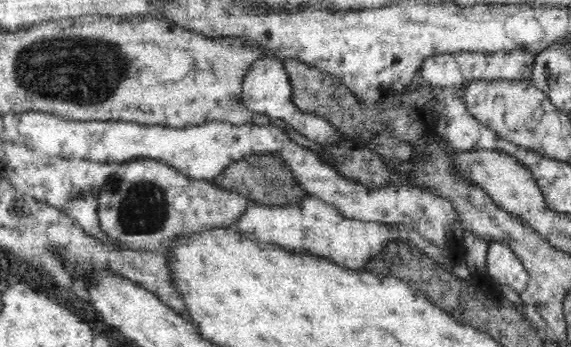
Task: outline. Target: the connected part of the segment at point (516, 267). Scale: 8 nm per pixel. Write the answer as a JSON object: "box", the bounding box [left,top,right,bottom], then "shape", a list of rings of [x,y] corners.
{"box":[486,242,529,294],"shape":[[[489,242],[486,256],[486,275],[497,285],[507,285],[521,294],[527,286],[529,273],[508,244]]]}

